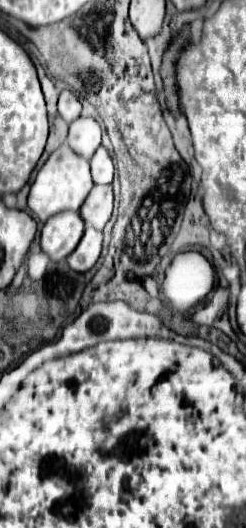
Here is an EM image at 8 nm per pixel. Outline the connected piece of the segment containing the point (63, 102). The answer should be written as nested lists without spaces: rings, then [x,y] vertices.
[[[68,89],[62,91],[60,99],[58,99],[58,113],[60,113],[60,117],[66,123],[72,123],[72,121],[76,121],[76,117],[80,115],[80,111],[82,111],[80,101]]]

